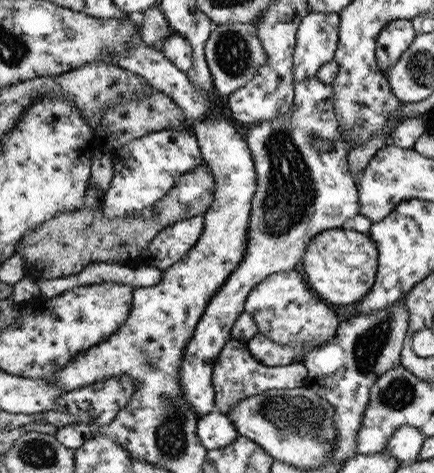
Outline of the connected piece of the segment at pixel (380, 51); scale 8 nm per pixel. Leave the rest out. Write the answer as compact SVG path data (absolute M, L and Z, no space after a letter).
M396 19L383 28L376 41L376 60L386 77L388 69L403 55L416 35L414 25L408 19Z

